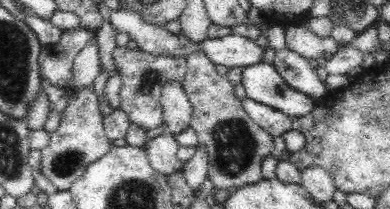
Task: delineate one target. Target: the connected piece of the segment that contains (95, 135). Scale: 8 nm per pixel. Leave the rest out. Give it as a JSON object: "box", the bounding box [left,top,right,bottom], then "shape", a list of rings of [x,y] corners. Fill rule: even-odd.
{"box":[37,86,111,191],"shape":[[[93,86],[80,88],[69,100],[63,115],[60,115],[59,129],[50,133],[49,143],[40,149],[41,158],[37,171],[49,179],[57,191],[70,191],[71,184],[81,177],[87,165],[110,150],[111,142],[103,127],[103,118]]]}

